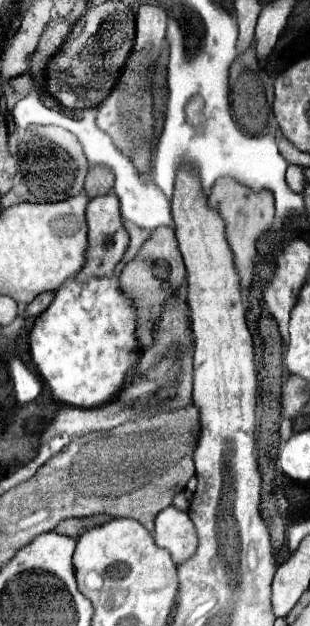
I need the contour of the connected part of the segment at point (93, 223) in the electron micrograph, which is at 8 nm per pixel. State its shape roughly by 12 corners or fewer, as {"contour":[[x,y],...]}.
{"contour":[[114,193],[90,199],[78,281],[114,275],[130,237]]}

